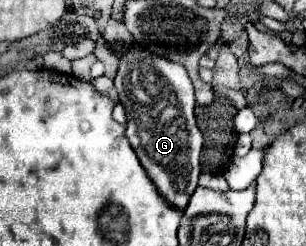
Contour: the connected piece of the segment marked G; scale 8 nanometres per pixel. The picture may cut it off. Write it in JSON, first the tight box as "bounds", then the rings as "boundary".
{"bounds":[114,41,204,211],"boundary":[[[132,41],[120,57],[114,85],[126,109],[126,137],[132,149],[166,203],[182,211],[198,187],[204,143],[194,119],[196,99],[188,71],[180,63],[162,59],[162,55],[154,55]]]}

